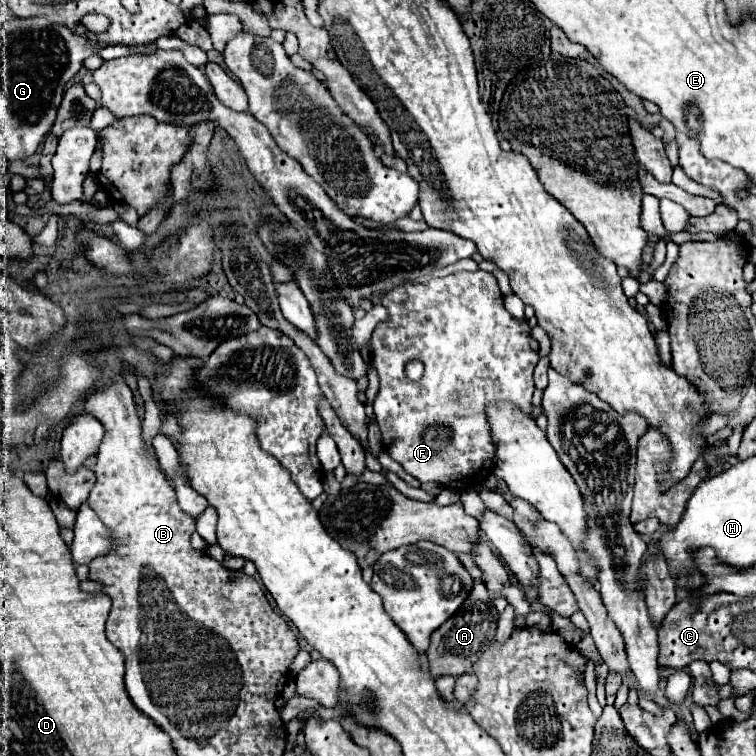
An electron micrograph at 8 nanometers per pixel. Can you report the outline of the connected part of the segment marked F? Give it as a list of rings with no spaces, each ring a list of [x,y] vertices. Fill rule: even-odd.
[[[482,270],[454,272],[454,274],[448,274],[444,278],[432,278],[430,282],[424,282],[424,284],[400,284],[400,286],[396,286],[396,290],[390,290],[382,296],[382,306],[390,312],[390,322],[378,324],[372,332],[372,340],[370,340],[372,360],[370,360],[370,364],[376,368],[378,378],[380,378],[380,390],[378,390],[378,396],[374,400],[374,416],[376,416],[376,422],[378,422],[380,432],[382,432],[384,450],[390,454],[392,460],[396,460],[408,474],[412,474],[420,482],[442,484],[442,486],[458,490],[458,492],[478,488],[492,474],[492,460],[496,454],[496,444],[492,442],[492,430],[488,424],[486,408],[490,404],[496,404],[496,402],[512,402],[516,408],[520,408],[520,412],[524,412],[526,416],[532,416],[532,408],[534,408],[532,406],[532,394],[536,390],[534,380],[532,380],[532,372],[534,372],[534,366],[538,362],[538,354],[532,352],[528,346],[528,332],[530,332],[528,322],[518,322],[506,312],[504,298],[502,298],[502,292],[498,288],[496,278],[490,272],[482,272]],[[414,358],[424,362],[424,376],[418,382],[406,378],[406,374],[404,374],[404,364],[408,360],[414,360]]]

